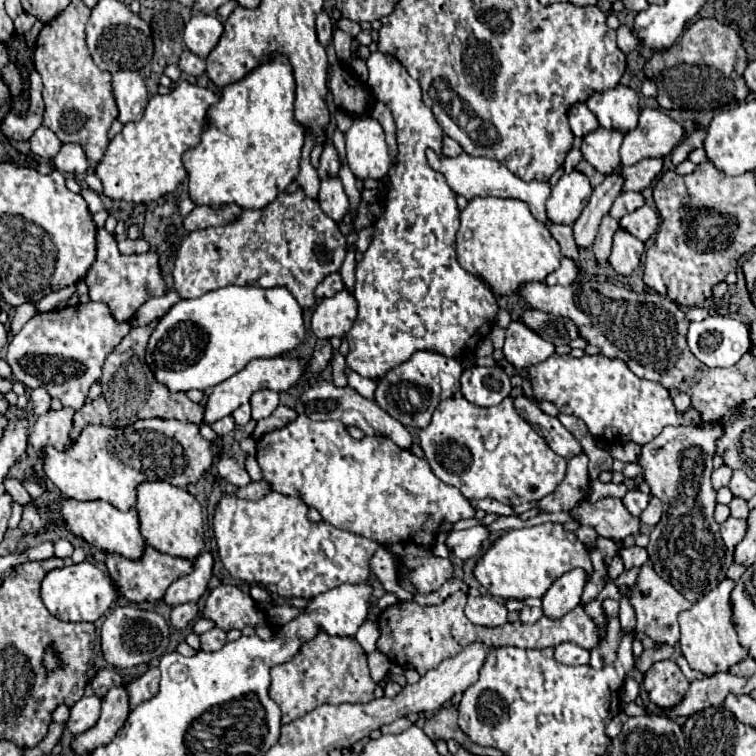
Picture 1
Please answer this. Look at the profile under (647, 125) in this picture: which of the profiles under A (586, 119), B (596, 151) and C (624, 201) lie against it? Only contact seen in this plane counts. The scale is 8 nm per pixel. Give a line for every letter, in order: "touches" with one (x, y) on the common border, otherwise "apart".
A: apart
B: touches (619, 150)
C: apart

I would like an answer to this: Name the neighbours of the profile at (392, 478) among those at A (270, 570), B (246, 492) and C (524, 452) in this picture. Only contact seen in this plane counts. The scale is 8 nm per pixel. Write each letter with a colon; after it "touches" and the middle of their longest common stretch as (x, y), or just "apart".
A: touches (351, 532)
B: touches (268, 483)
C: touches (446, 482)

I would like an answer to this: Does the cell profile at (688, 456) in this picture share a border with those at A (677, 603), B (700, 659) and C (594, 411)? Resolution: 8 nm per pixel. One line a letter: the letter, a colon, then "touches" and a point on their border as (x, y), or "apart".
A: touches (669, 583)
B: touches (709, 591)
C: touches (673, 425)

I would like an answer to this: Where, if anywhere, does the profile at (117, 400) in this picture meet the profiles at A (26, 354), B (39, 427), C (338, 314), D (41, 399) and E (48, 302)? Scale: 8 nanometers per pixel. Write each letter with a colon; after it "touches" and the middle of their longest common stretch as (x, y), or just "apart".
A: touches (109, 353)
B: touches (72, 427)
C: apart
D: apart
E: apart

